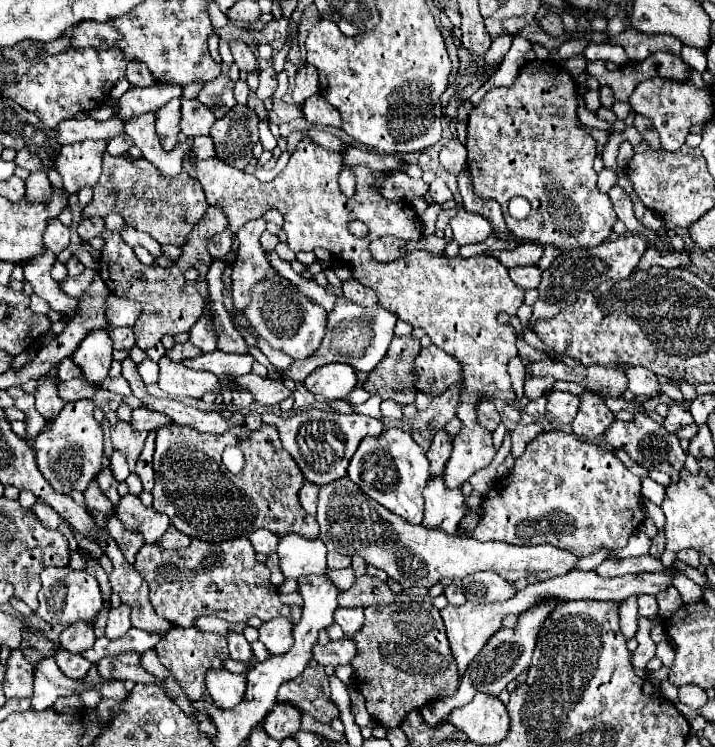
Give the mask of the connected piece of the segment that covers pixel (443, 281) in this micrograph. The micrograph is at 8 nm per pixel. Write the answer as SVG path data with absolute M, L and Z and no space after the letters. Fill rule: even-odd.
M304 136L282 174L270 182L260 182L254 174L234 170L224 162L216 162L216 158L198 162L198 180L206 192L206 202L224 210L230 232L236 234L248 220L264 216L268 210L280 210L286 224L288 244L294 252L322 246L334 257L340 257L350 266L354 280L370 286L376 292L382 308L394 310L400 320L410 322L414 328L420 324L432 338L432 344L462 364L464 378L456 412L462 428L452 438L452 454L442 474L448 488L462 488L462 484L468 482L476 470L486 468L496 454L492 434L478 424L478 402L486 396L500 396L504 402L516 400L512 380L508 376L508 360L518 356L516 334L510 324L500 324L498 316L516 316L516 310L524 300L524 290L516 288L508 276L508 270L496 258L484 254L470 258L448 258L414 250L410 256L394 262L376 262L368 248L374 238L392 234L402 240L418 240L422 236L420 220L408 202L392 202L382 198L370 184L374 172L364 166L354 166L356 192L350 198L344 196L338 186L342 168L342 154L330 152ZM352 220L362 220L368 226L366 238L358 240L348 232L348 222Z

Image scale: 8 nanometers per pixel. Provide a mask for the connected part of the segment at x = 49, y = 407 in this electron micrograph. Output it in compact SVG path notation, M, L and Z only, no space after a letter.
M38 378L38 390L36 390L36 410L46 418L52 420L58 416L58 412L64 408L64 402L58 398L56 384L48 378Z

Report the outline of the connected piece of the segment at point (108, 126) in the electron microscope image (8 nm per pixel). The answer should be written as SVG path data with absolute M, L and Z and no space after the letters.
M114 116L106 122L98 122L94 118L70 118L62 120L56 126L56 138L62 146L82 142L82 140L112 140L120 134L124 134L124 120L120 116Z

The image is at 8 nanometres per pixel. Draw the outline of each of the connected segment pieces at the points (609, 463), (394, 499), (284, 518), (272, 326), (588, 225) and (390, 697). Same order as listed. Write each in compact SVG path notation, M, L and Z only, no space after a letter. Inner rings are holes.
M544 432L528 444L526 452L516 460L510 476L484 496L484 520L480 520L472 536L480 542L496 540L518 546L552 544L576 556L590 556L604 548L626 546L630 534L646 518L640 498L640 478L630 474L610 448L586 440L582 442L566 432Z
M400 428L382 432L378 438L366 436L348 466L348 478L356 482L364 494L388 508L392 514L402 516L410 524L422 524L424 498L422 490L430 478L424 450Z
M172 422L162 430L158 430L156 452L154 452L154 474L156 474L156 484L152 488L154 510L166 514L170 518L170 524L188 538L222 542L248 536L256 528L266 528L276 536L300 534L310 540L318 536L316 518L306 514L298 502L298 490L304 484L302 472L298 470L290 454L286 454L282 442L278 442L278 432L274 430L274 426L264 424L258 432L252 432L246 426L232 426L226 434L218 436L218 434L202 434L194 428ZM226 444L238 446L244 452L244 468L240 474L232 474L222 464L222 452Z
M278 274L274 278L266 278L266 282L258 282L258 286L254 286L250 308L246 308L244 314L248 316L254 330L264 340L268 340L268 344L272 348L286 352L294 360L308 358L310 354L314 354L320 348L320 342L324 338L324 328L326 328L324 308L314 304L312 300L308 300L304 294L296 292L296 286Z
M532 60L524 64L512 86L488 90L468 118L466 150L474 194L478 198L496 200L502 206L508 228L520 240L532 240L542 248L552 244L562 254L606 242L618 220L610 196L596 186L598 174L592 166L596 158L596 142L590 134L580 130L576 104L574 78L552 60ZM514 196L522 196L530 202L530 214L524 220L516 220L508 212L508 202Z
M406 602L406 604L388 604L388 606L370 606L364 610L366 622L364 628L354 636L358 646L358 656L350 662L356 668L356 688L366 700L366 710L370 716L384 728L396 728L404 722L406 714L420 710L424 704L440 698L452 696L458 686L458 666L450 652L450 642L446 638L444 622L440 612L426 602Z

